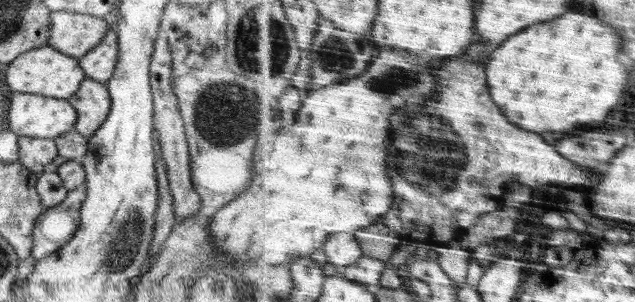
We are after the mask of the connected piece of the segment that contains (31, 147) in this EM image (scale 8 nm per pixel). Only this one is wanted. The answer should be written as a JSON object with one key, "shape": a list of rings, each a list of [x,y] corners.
{"shape":[[[19,136],[18,144],[19,164],[32,175],[40,174],[50,168],[54,158],[59,156],[55,139]]]}

